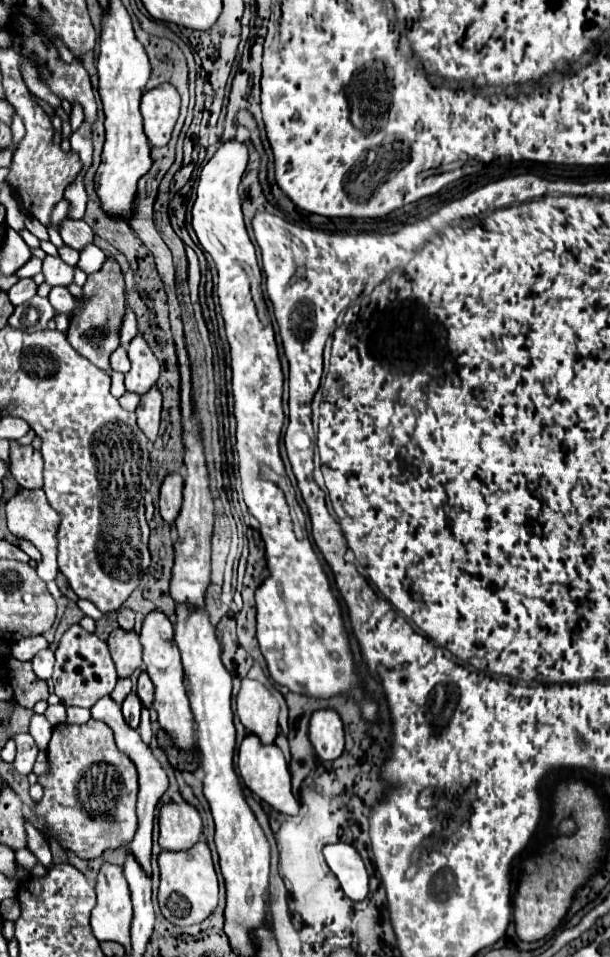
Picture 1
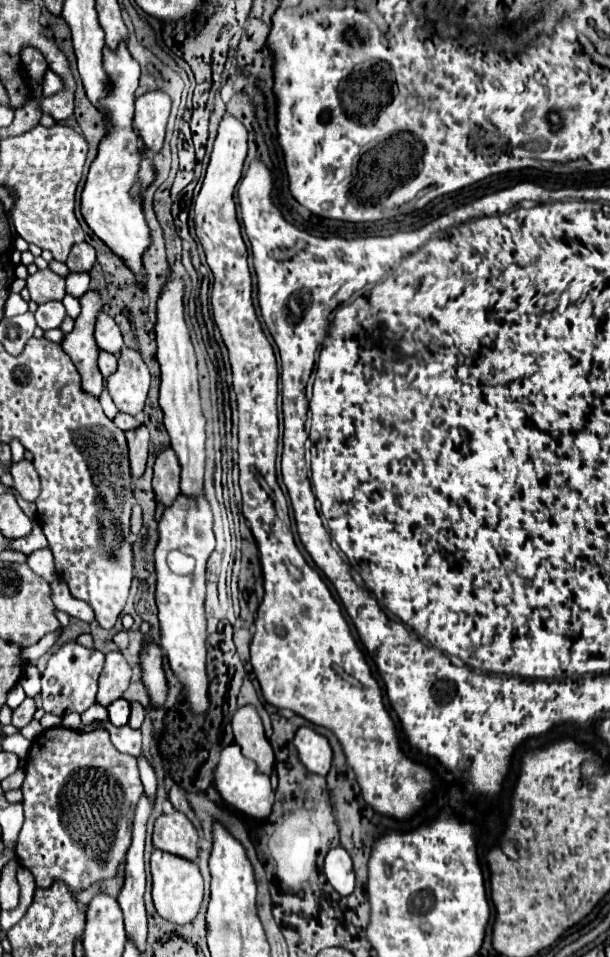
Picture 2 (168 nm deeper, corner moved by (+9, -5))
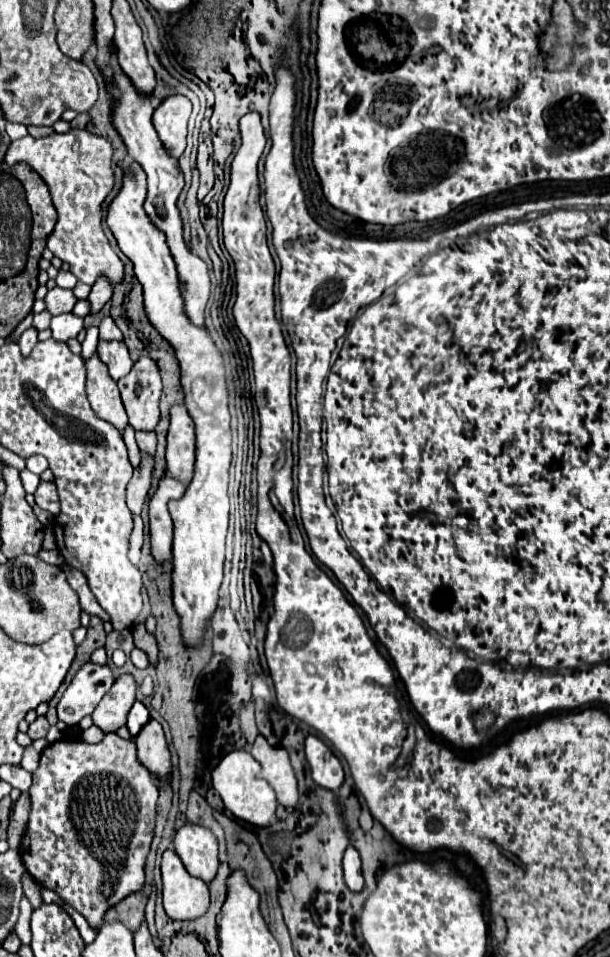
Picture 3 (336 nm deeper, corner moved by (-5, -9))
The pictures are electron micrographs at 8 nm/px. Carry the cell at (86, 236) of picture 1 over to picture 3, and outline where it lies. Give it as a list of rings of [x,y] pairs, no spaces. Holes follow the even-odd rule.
[[[98,276],[98,280],[92,284],[92,292],[88,296],[90,304],[92,304],[92,310],[90,312],[98,312],[112,296],[112,284],[110,280],[106,280],[104,276]]]

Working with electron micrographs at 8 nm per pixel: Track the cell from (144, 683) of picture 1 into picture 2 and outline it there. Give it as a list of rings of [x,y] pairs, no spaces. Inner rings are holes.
[[[134,702],[134,704],[132,704],[132,712],[130,712],[130,722],[128,722],[128,726],[136,730],[136,728],[142,726],[142,722],[144,722],[144,708],[142,708],[138,702]]]

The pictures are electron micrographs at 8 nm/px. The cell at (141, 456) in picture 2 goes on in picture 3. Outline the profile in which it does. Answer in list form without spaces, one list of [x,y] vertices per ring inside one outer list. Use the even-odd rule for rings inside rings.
[[[142,454],[142,462],[138,468],[134,468],[134,476],[128,484],[128,508],[132,510],[134,516],[140,514],[148,490],[152,486],[152,472],[154,472],[154,456],[152,454]]]

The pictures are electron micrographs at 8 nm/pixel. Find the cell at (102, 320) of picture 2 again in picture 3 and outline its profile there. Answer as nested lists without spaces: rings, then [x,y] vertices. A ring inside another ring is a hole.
[[[106,316],[102,322],[100,322],[100,340],[124,340],[120,328],[114,324],[114,320],[110,316]]]

